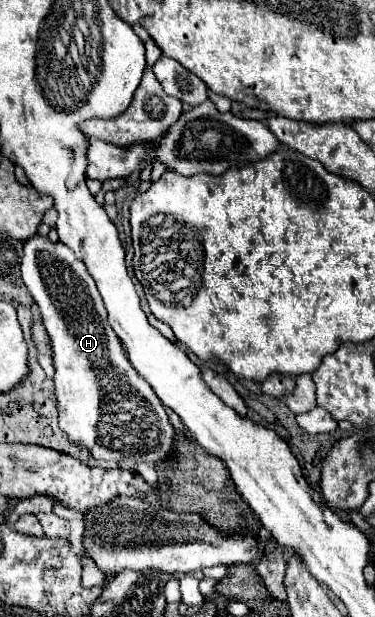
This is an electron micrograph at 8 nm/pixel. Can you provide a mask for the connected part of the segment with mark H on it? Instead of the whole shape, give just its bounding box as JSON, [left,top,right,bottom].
[22,235,176,465]

